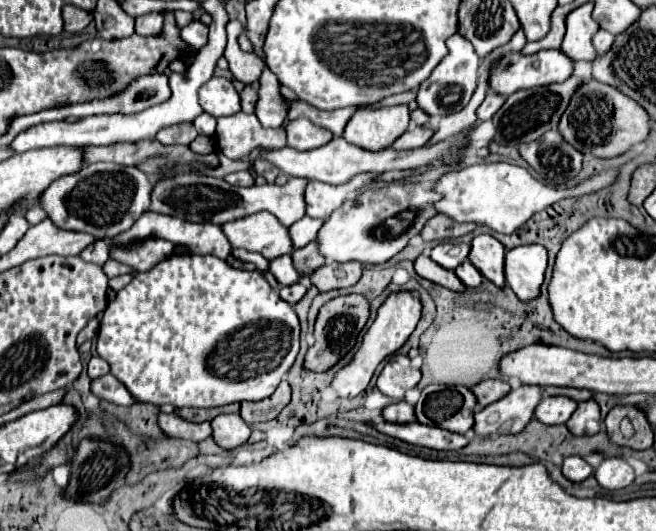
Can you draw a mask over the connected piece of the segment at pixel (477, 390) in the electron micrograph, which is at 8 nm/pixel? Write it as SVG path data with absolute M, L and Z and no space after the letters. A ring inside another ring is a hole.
M483 380L483 382L479 382L477 386L471 388L471 392L475 394L481 408L501 400L505 394L509 394L509 390L511 388L505 380Z

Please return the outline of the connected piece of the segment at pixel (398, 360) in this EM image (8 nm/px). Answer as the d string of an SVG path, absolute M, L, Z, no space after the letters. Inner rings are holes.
M403 354L393 356L377 378L377 388L395 400L403 400L405 392L415 388L421 380L421 372L411 366L411 360Z

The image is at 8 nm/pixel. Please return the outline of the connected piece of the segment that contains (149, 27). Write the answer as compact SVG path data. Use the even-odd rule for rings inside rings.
M151 12L151 14L145 14L145 16L135 18L135 32L137 34L143 34L143 36L149 34L149 36L153 36L161 28L163 28L163 14Z

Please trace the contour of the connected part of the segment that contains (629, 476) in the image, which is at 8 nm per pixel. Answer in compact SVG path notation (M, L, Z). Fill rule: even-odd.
M611 456L603 458L603 462L595 470L595 478L605 490L621 490L633 482L635 472L623 458Z

